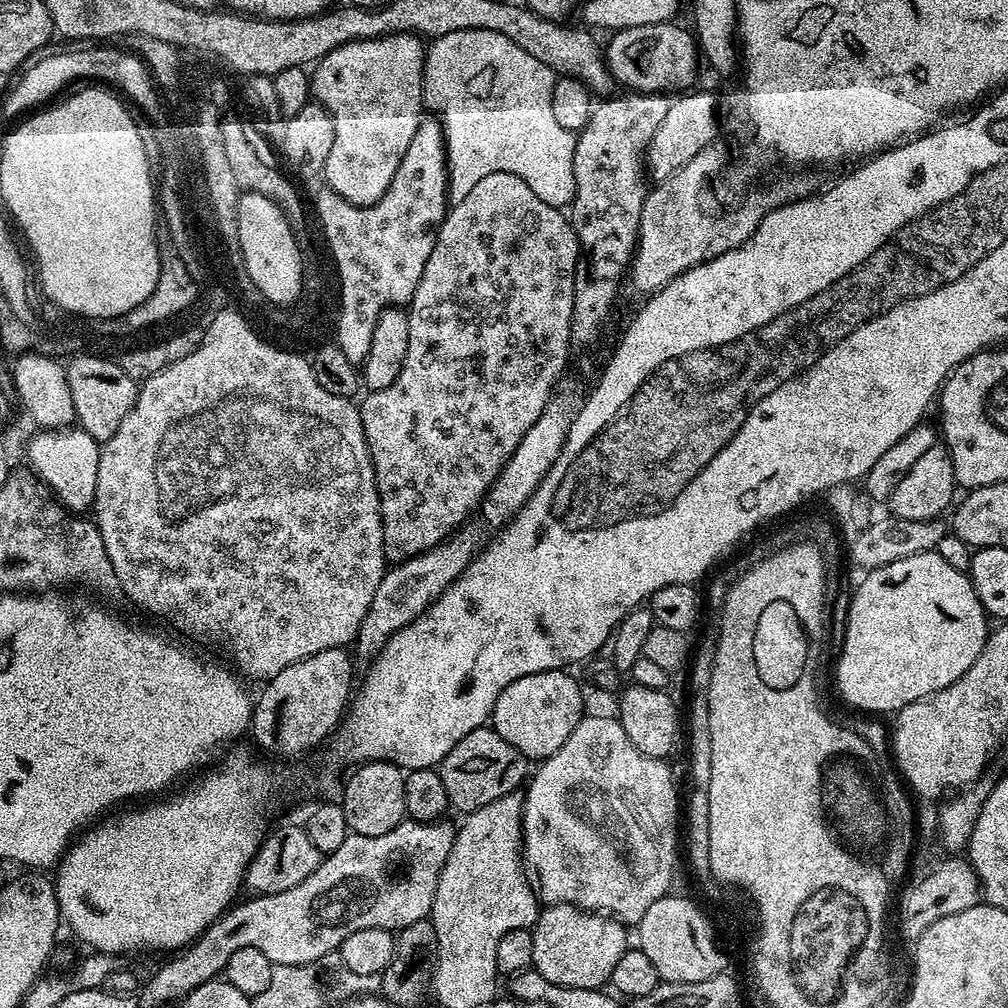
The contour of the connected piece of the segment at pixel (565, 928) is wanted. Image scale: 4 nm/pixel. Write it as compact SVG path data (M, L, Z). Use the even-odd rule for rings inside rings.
M553 904L541 911L531 929L534 938L532 968L551 984L603 989L611 981L618 958L630 947L628 932L625 925L607 914L581 910L572 904Z

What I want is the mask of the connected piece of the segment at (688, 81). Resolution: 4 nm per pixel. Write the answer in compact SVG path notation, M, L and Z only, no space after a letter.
M665 22L613 31L608 48L606 44L606 63L613 81L637 92L664 94L669 91L667 88L691 89L696 80L696 63L701 63L702 56L695 35L685 28L679 28L676 22Z

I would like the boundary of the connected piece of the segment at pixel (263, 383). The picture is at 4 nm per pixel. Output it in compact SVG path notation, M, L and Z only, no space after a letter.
M220 316L196 356L187 356L166 366L139 385L136 405L126 414L114 438L103 441L100 449L94 522L100 527L121 593L128 595L138 607L156 616L165 616L188 632L225 644L236 659L235 667L245 677L253 676L259 682L273 680L286 666L310 658L310 654L351 645L386 571L376 471L362 430L360 409L352 403L349 397L335 396L324 389L318 378L314 378L307 359L275 352L256 340L236 316Z

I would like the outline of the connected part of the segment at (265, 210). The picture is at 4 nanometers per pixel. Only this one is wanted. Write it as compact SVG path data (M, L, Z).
M244 192L237 202L236 226L248 278L269 304L294 305L292 303L305 291L305 259L282 210L262 194Z

